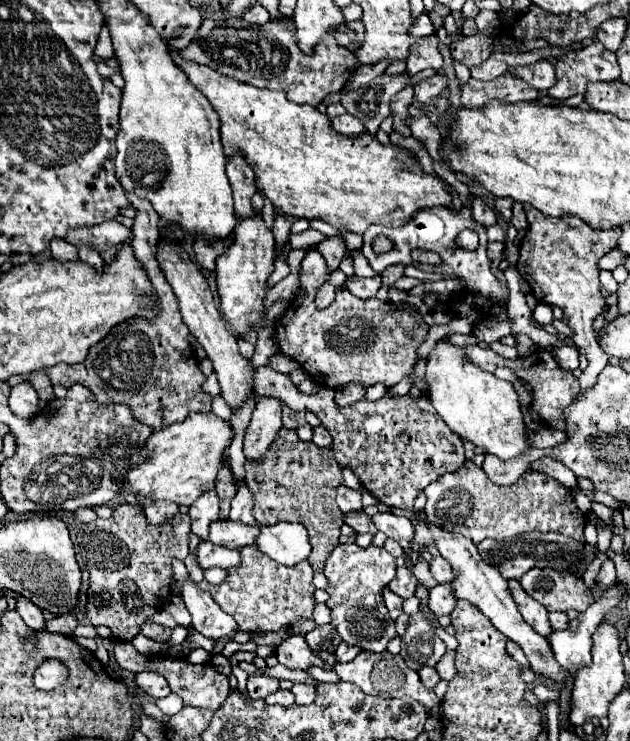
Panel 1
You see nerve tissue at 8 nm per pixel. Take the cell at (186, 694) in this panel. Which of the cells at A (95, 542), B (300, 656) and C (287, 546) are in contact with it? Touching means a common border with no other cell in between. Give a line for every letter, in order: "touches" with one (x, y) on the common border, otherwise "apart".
A: touches (124, 639)
B: apart
C: apart

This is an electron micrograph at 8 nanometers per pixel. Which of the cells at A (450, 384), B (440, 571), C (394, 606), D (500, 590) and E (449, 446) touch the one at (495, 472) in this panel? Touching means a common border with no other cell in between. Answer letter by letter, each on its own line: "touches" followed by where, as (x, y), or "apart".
A: touches (502, 459)
B: apart
C: apart
D: apart
E: apart

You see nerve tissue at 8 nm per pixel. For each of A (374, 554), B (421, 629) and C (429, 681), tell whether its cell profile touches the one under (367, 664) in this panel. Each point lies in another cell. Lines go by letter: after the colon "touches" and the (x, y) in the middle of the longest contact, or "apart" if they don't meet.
A: touches (373, 652)
B: touches (406, 663)
C: touches (421, 682)

